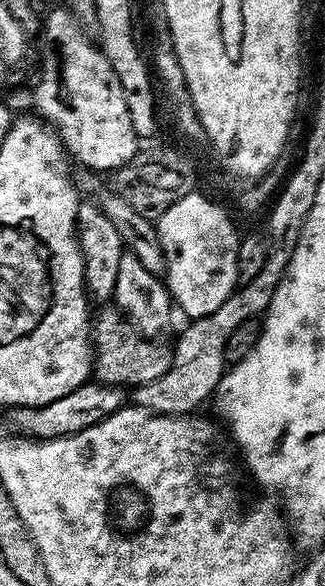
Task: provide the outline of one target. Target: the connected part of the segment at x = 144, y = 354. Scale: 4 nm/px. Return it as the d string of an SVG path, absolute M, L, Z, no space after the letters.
M114 305L102 307L99 319L94 319L89 330L89 337L93 347L93 378L94 381L104 382L110 386L124 388L138 388L147 386L150 382L161 380L165 372L171 367L172 351L162 346L162 341L143 337L122 310Z

